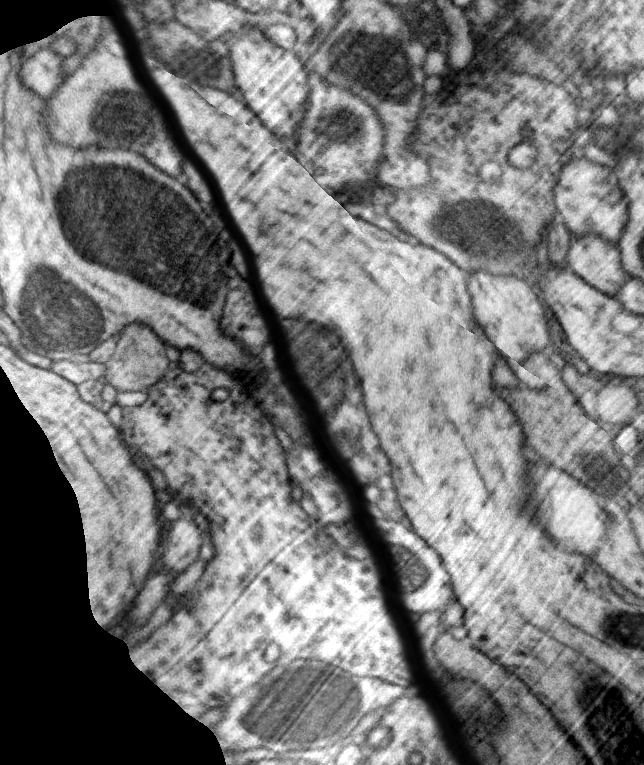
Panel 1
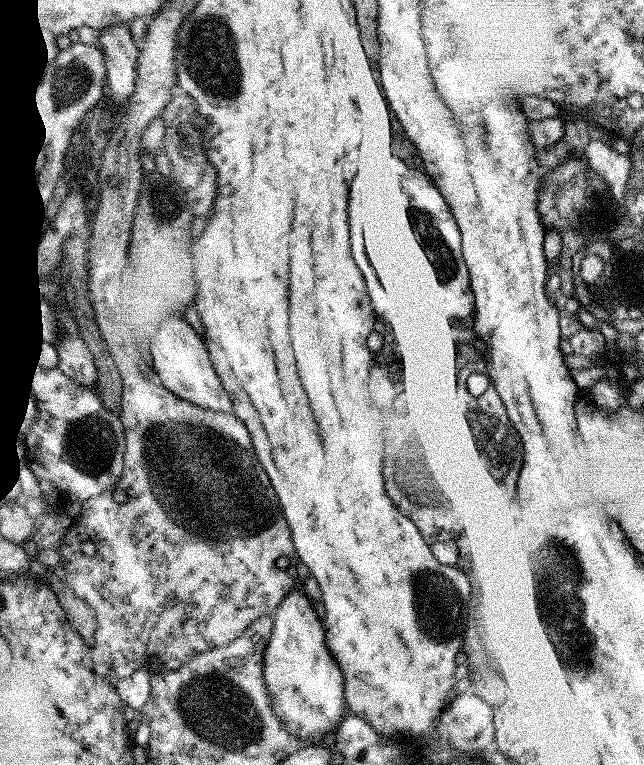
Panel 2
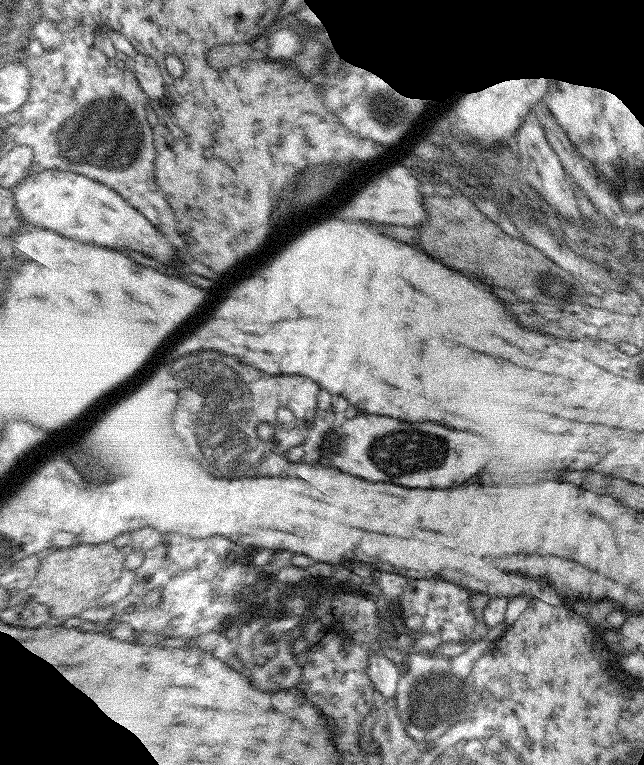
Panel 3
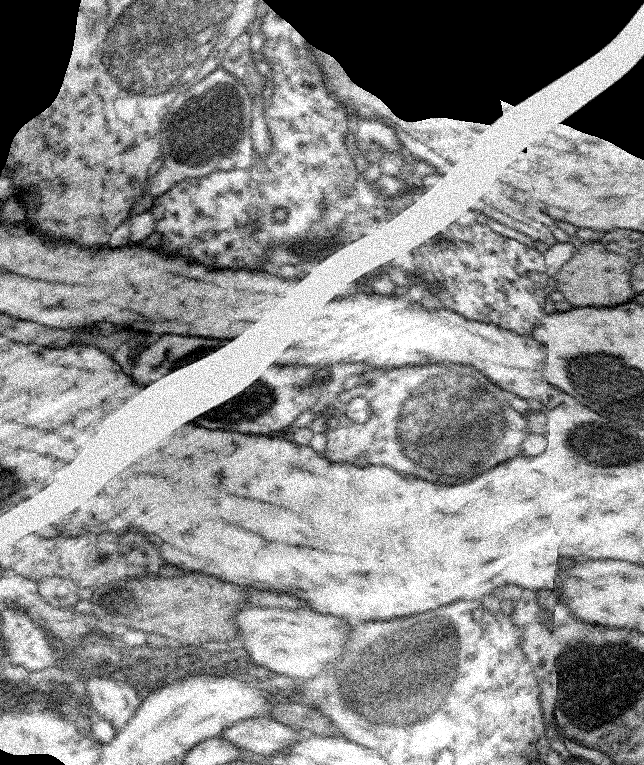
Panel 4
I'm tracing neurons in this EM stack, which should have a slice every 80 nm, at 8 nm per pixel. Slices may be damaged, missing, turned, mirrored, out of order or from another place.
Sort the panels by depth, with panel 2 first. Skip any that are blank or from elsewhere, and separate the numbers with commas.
2, 3, 4, 1

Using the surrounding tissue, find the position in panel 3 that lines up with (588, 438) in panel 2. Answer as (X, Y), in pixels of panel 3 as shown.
(196, 550)

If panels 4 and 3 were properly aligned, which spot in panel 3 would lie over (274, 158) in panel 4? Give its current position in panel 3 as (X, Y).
(378, 660)

